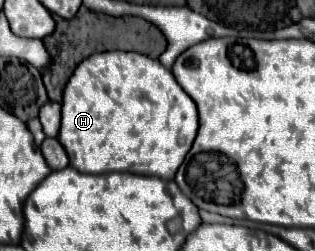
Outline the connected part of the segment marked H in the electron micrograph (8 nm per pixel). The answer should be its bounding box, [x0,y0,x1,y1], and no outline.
[58,52,198,180]

